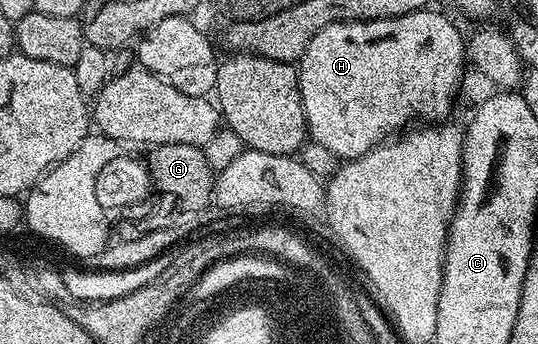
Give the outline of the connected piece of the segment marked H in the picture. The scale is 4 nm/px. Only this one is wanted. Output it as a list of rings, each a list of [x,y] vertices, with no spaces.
[[[359,19],[357,21],[337,21],[324,27],[308,45],[296,66],[298,68],[298,88],[306,114],[306,130],[309,138],[328,149],[328,153],[337,155],[339,160],[355,159],[368,153],[379,143],[387,142],[403,129],[409,128],[415,121],[442,121],[454,107],[454,98],[458,95],[458,86],[462,83],[462,74],[468,71],[466,54],[467,40],[457,31],[453,22],[449,25],[384,25],[384,19]]]

